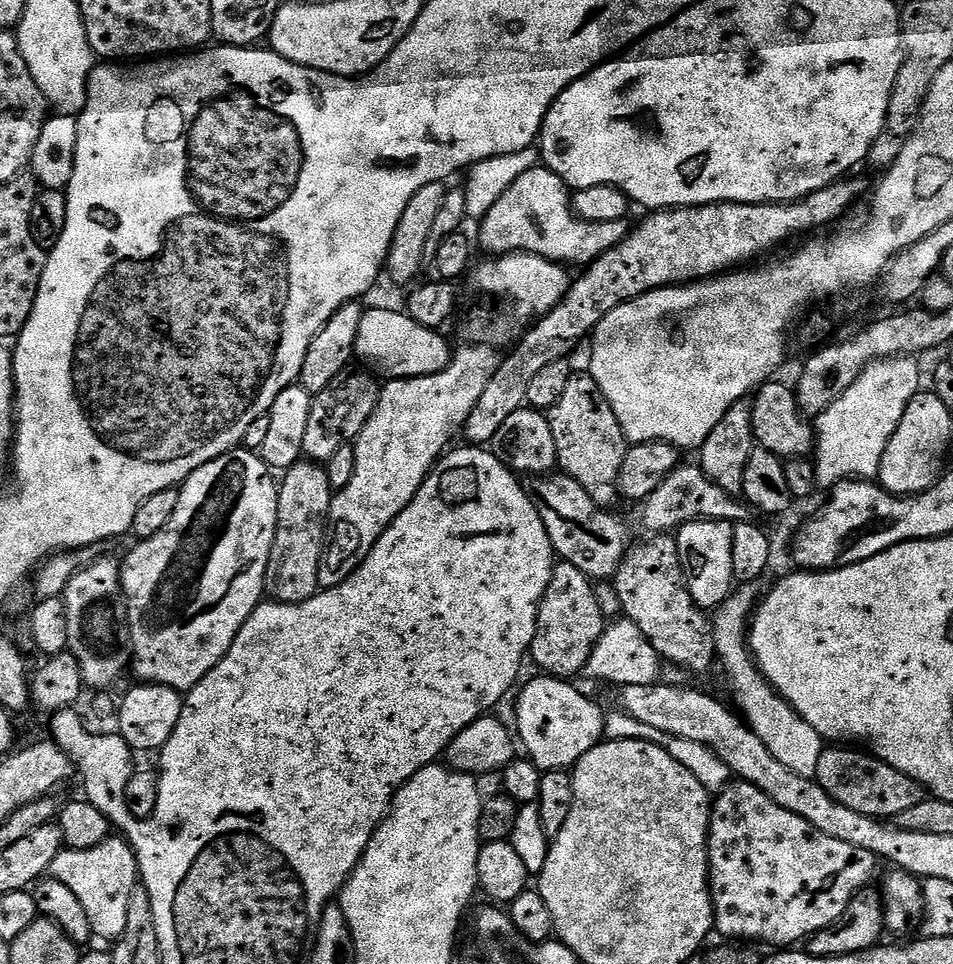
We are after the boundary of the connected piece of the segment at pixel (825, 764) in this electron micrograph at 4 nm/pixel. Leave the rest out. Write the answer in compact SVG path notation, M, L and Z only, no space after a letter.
M852 746L825 747L818 758L818 770L814 778L820 783L822 790L826 790L830 798L834 798L834 802L847 806L858 814L877 818L894 818L902 814L902 810L918 806L918 802L926 796L920 783L902 774L902 770L894 770L894 766L890 766L885 760L879 760L867 751L857 750Z

